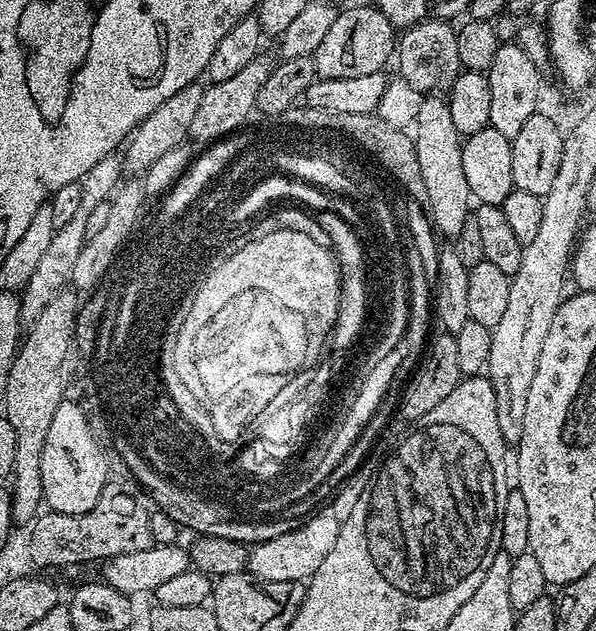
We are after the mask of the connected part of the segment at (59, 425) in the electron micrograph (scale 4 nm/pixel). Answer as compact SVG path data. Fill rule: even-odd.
M72 402L57 404L53 424L49 424L49 436L45 436L45 448L41 452L41 488L48 511L56 514L80 514L89 512L93 504L108 489L109 467L105 460L104 443L98 442L87 421L85 412Z

